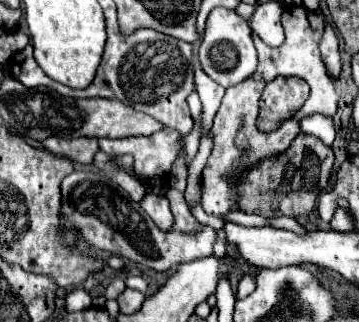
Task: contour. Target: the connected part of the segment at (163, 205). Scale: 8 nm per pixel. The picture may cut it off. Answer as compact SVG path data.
M147 193L141 201L141 207L145 209L145 213L153 219L153 223L161 229L161 231L169 231L173 227L173 213L169 209L169 201L165 195L159 193Z

